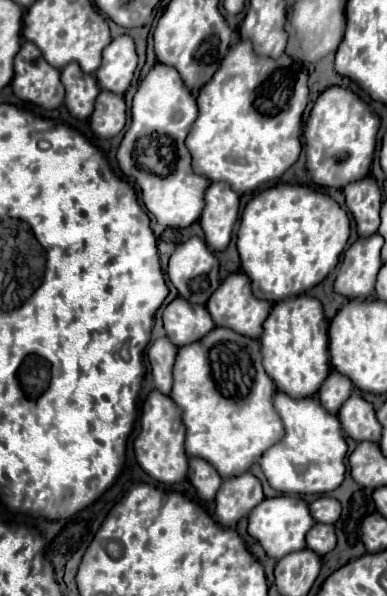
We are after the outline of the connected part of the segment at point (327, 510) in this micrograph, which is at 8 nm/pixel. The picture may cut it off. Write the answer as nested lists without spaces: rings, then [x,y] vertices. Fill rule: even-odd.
[[[323,495],[323,497],[317,497],[315,501],[311,501],[309,509],[311,509],[313,519],[319,523],[335,523],[341,515],[339,501],[329,495]]]

